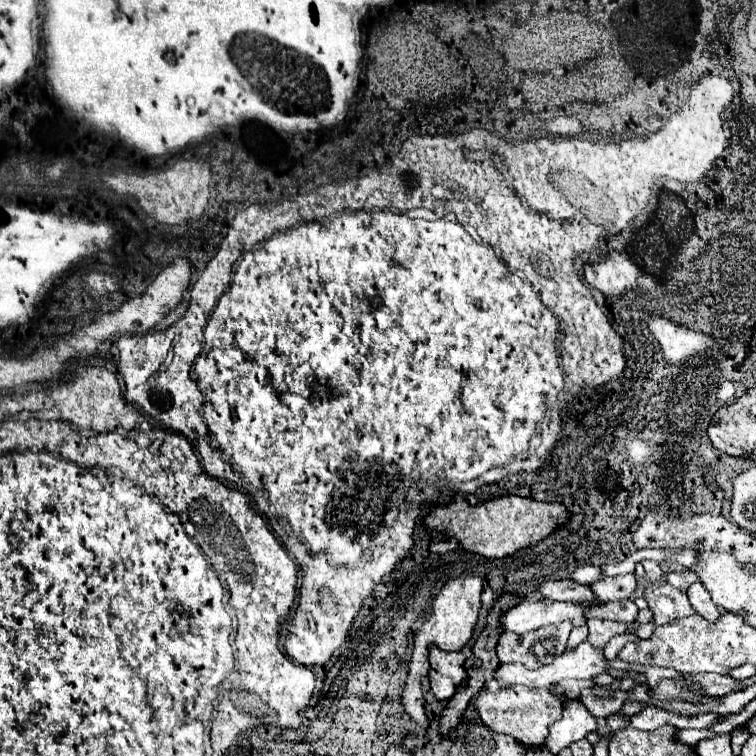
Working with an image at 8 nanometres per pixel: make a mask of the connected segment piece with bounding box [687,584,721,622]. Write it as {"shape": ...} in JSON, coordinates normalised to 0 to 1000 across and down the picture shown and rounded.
{"shape":[[[917,772],[911,780],[909,780],[909,788],[911,788],[911,796],[917,799],[917,804],[938,823],[948,823],[951,820],[951,810],[948,810],[948,802],[940,796],[940,788],[938,783],[933,780],[930,772]]]}

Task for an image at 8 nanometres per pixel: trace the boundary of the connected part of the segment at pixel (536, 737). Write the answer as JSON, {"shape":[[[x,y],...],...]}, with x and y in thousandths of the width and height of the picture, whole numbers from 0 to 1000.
{"shape":[[[681,905],[676,910],[665,910],[657,915],[636,913],[631,918],[628,934],[636,944],[636,952],[644,963],[660,971],[673,971],[684,981],[694,987],[718,987],[724,979],[724,966],[731,955],[742,952],[742,939],[745,939],[745,926],[734,918],[734,910],[700,910]]]}

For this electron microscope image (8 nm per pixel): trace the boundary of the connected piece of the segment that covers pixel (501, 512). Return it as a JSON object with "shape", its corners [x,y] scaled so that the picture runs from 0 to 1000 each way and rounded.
{"shape":[[[602,653],[591,669],[570,672],[570,680],[562,685],[562,693],[570,701],[589,704],[591,709],[607,714],[610,725],[620,730],[631,730],[642,738],[665,738],[721,714],[737,698],[747,696],[753,685],[753,675],[739,664],[710,664],[705,659],[668,656],[623,672],[612,664],[610,653]]]}

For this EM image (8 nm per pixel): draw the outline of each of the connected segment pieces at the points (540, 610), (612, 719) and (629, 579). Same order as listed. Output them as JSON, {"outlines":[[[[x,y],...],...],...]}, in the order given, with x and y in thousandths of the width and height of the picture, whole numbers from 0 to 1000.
{"outlines":[[[[692,794],[663,817],[663,825],[665,833],[681,839],[694,839],[700,833],[739,825],[745,820],[758,823],[758,828],[771,828],[776,823],[774,817],[776,807],[779,807],[776,799],[761,799],[761,796]]],[[[813,942],[811,947],[803,947],[800,952],[803,952],[803,960],[808,963],[808,968],[819,968],[819,966],[824,966],[824,963],[832,960],[832,950],[824,947],[821,942]]],[[[837,757],[832,759],[821,759],[821,762],[811,762],[811,765],[798,765],[787,772],[782,772],[784,783],[790,786],[790,791],[795,796],[811,796],[811,794],[827,794],[837,786],[843,775],[843,765]]]]}

